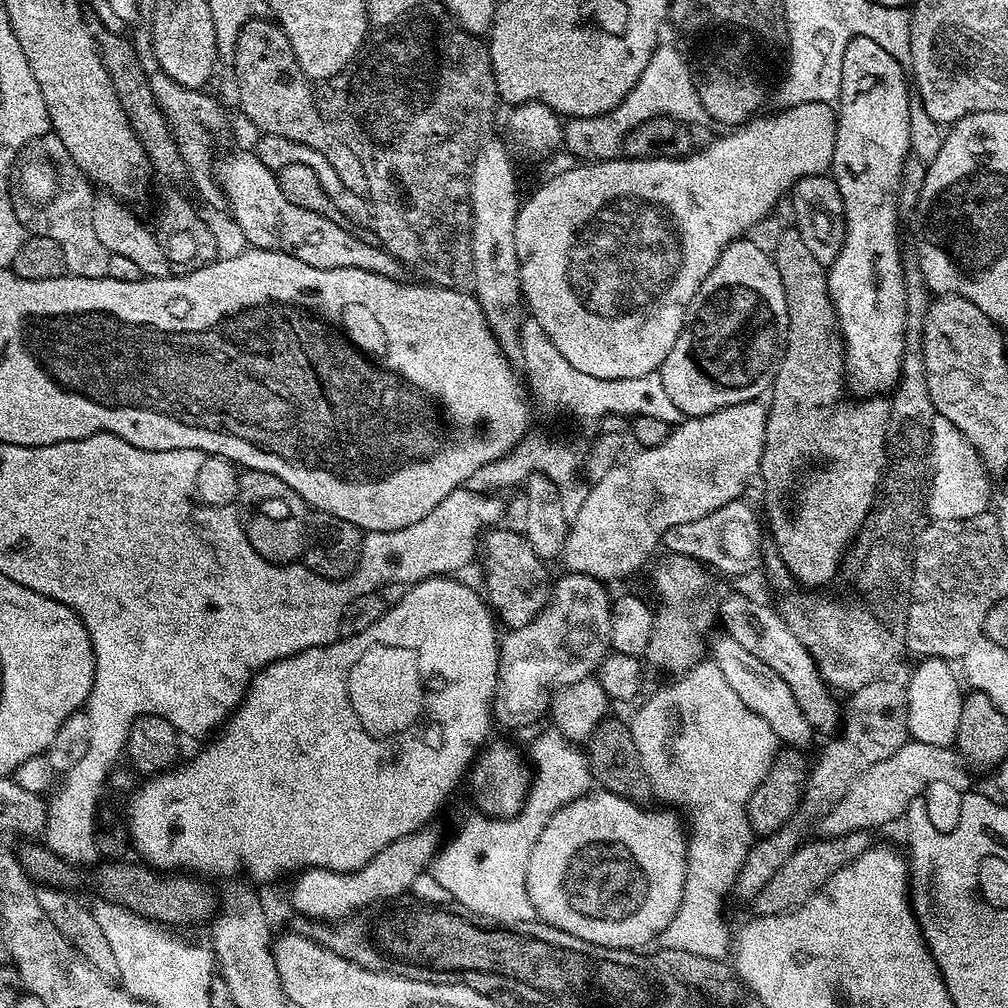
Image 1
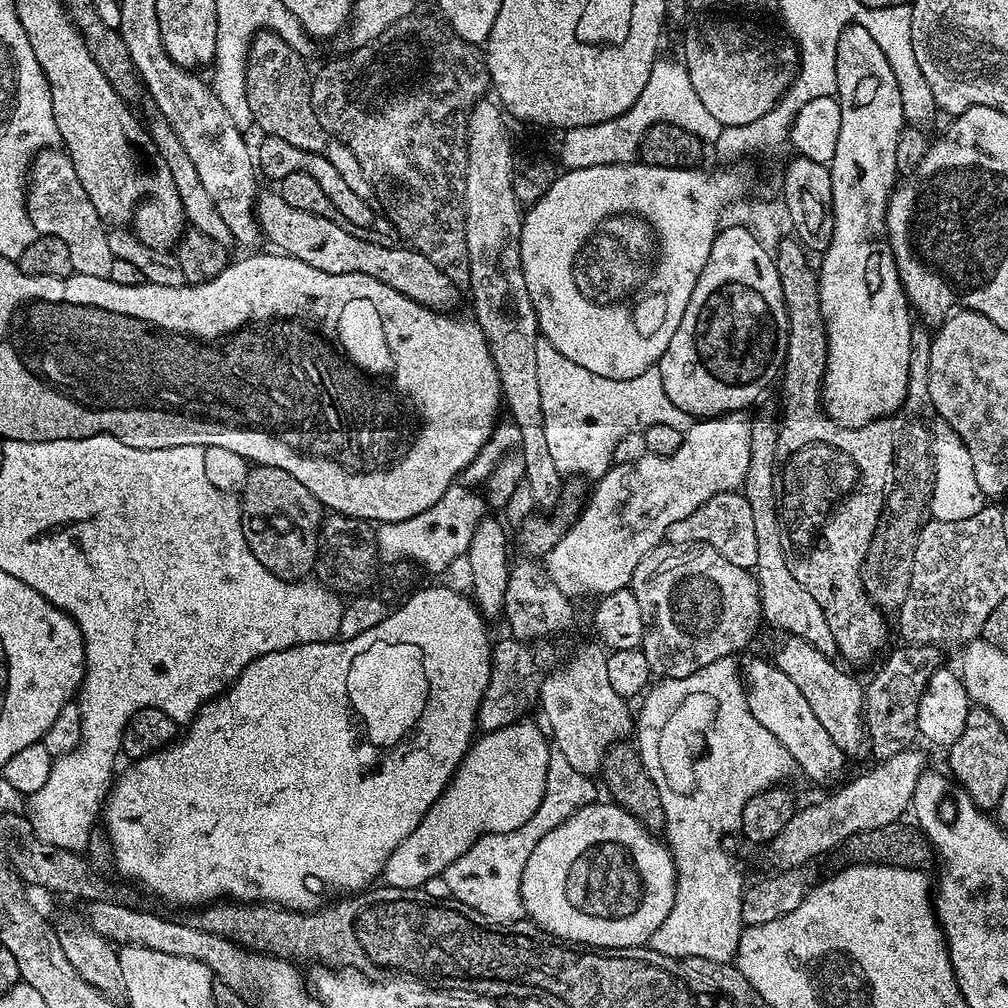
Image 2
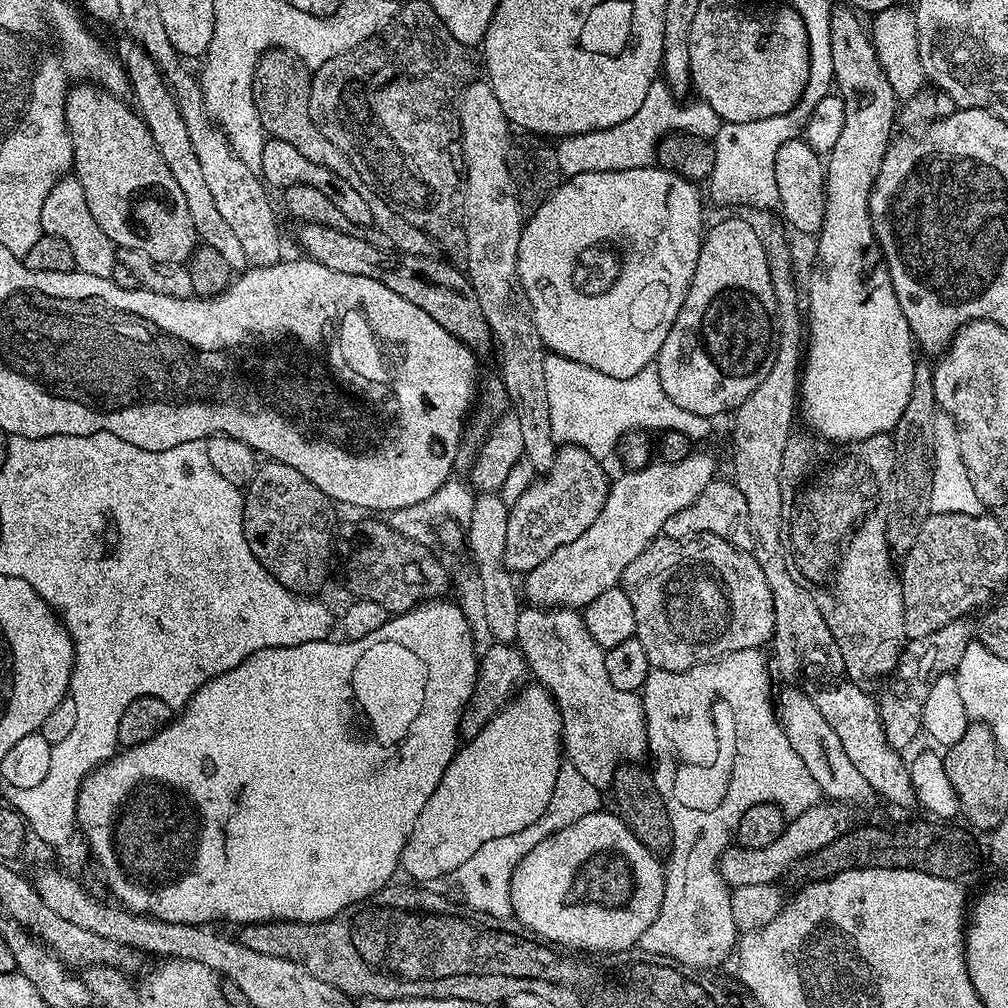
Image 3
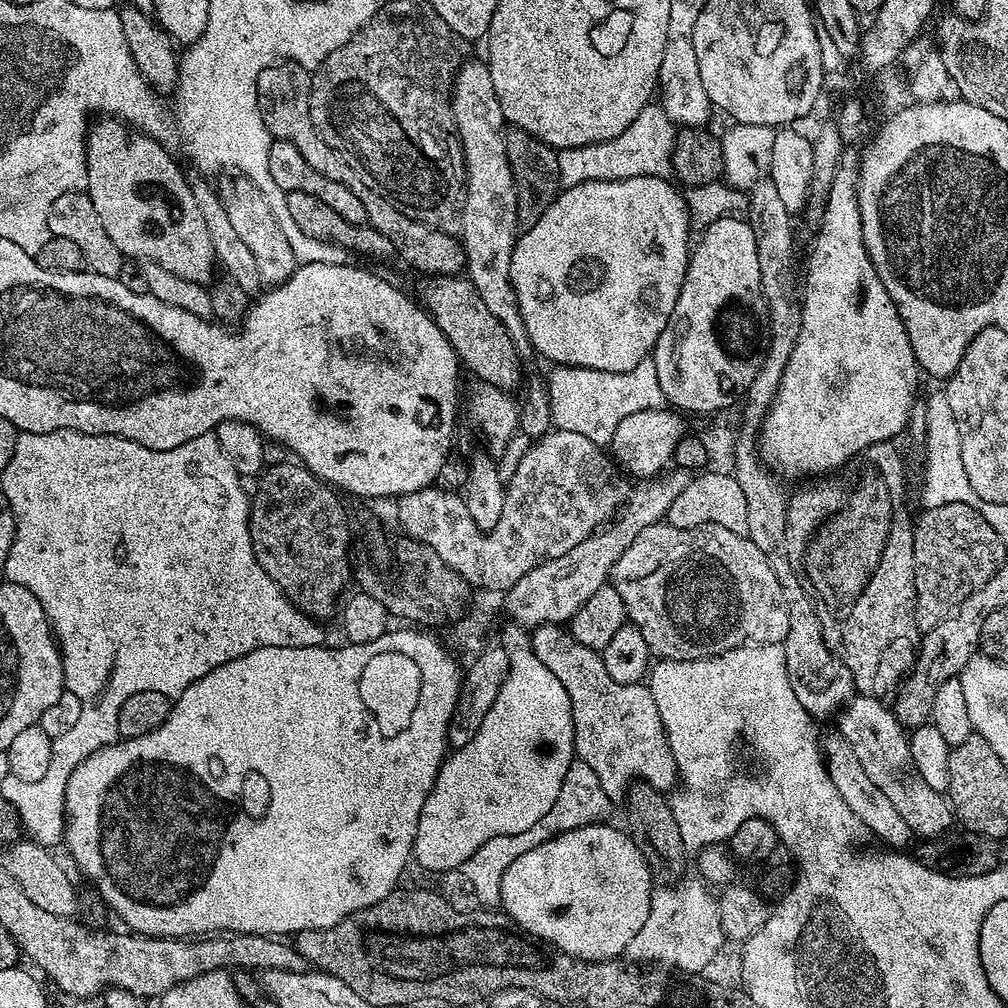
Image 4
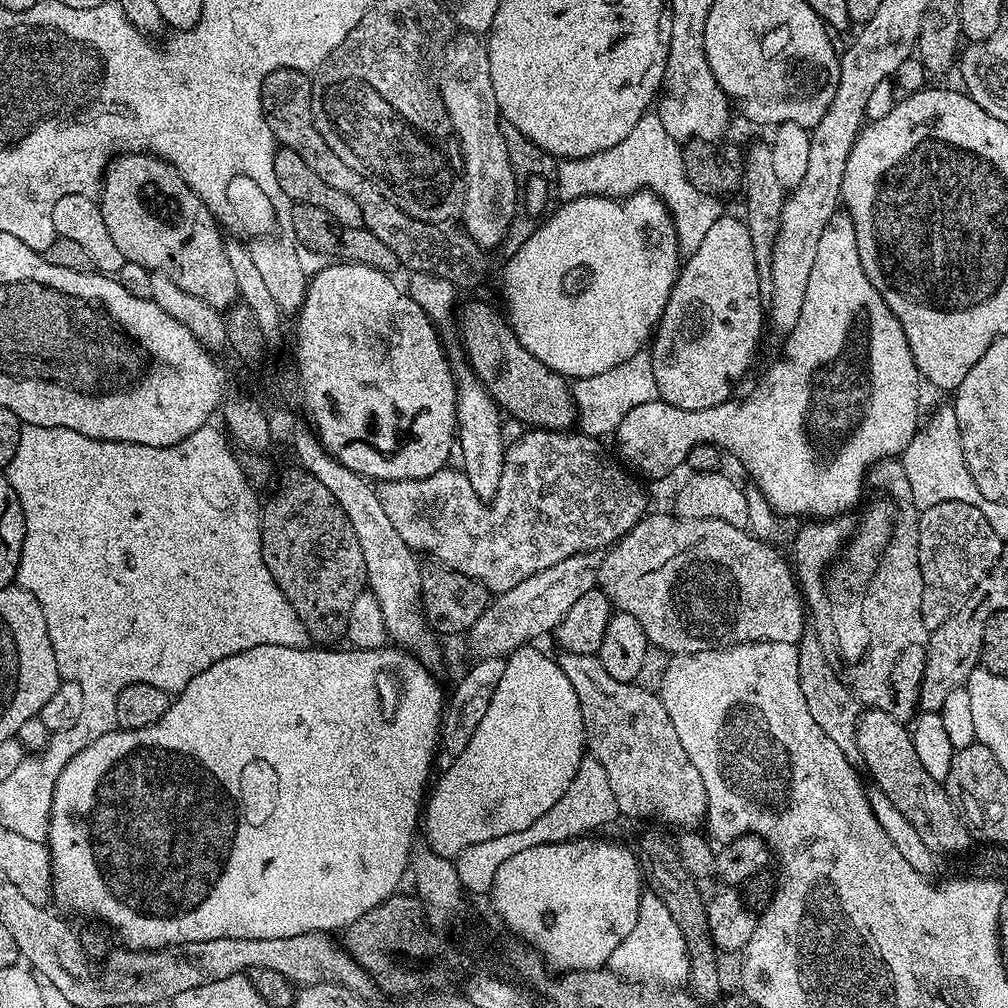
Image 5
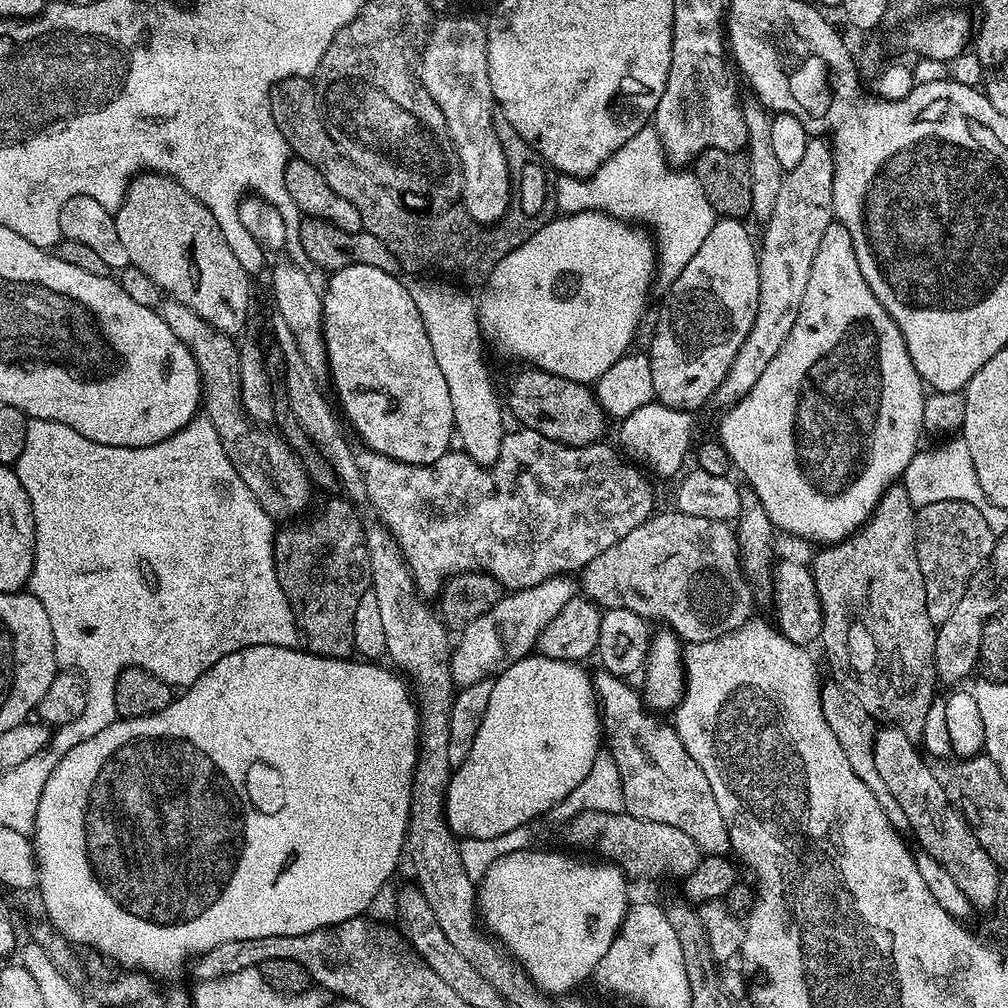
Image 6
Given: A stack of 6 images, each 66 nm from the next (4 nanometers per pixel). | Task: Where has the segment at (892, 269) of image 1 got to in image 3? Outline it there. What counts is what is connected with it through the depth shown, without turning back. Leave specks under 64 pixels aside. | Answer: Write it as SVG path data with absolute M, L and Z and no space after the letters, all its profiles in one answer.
M833 7L830 18L830 58L832 59L832 75L838 95L844 100L844 121L842 134L838 134L838 142L834 142L834 150L826 156L826 175L824 177L824 221L816 243L816 269L808 280L808 296L806 292L806 351L802 356L802 371L800 373L800 388L798 391L798 412L811 431L821 438L827 438L833 445L848 446L858 440L865 440L871 436L882 436L891 433L896 427L898 418L902 418L902 410L906 410L906 402L910 402L910 390L914 386L914 366L918 363L918 352L914 347L912 331L906 322L906 314L902 314L902 306L898 306L898 294L894 294L894 282L890 282L890 270L884 261L882 250L876 241L876 228L872 225L870 214L870 194L876 181L878 170L882 166L884 156L888 152L888 145L894 139L894 125L898 101L896 92L890 86L890 78L886 78L883 66L876 53L876 45L872 42L869 29L859 20L851 7Z

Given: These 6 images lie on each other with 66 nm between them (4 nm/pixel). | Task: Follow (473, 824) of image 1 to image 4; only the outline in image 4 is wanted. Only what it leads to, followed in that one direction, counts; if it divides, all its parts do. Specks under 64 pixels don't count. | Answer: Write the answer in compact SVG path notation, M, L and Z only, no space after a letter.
M573 762L566 778L562 782L562 790L558 790L558 802L550 806L549 812L538 818L530 830L522 830L522 834L513 836L495 836L486 842L478 851L464 863L462 875L468 879L468 884L472 887L472 892L481 900L481 905L496 906L500 904L500 891L502 890L502 874L510 867L510 862L514 862L526 850L534 850L547 840L553 840L558 834L569 832L575 828L581 828L587 824L598 824L609 819L608 811L614 808L614 802L606 798L606 790L602 790L602 782L598 782L598 774L590 770L590 766L583 762Z

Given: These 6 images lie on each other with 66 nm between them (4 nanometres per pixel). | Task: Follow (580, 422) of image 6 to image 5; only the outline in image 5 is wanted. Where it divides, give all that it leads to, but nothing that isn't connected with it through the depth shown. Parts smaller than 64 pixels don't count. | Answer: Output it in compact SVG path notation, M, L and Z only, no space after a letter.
M472 300L463 308L464 305L458 312L459 347L464 349L471 375L480 381L497 408L507 415L509 412L532 430L569 431L578 420L569 381L538 362L538 358L518 342L503 311L495 312L484 300Z

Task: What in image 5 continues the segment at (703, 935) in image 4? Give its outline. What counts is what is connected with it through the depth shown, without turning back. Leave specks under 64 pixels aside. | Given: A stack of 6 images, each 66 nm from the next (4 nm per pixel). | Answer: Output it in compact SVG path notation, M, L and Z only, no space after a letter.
M651 894L641 895L638 906L638 922L634 930L622 938L622 942L610 954L606 965L607 971L625 980L645 981L663 986L680 986L688 979L688 943L684 940L678 922L666 910L661 900Z

